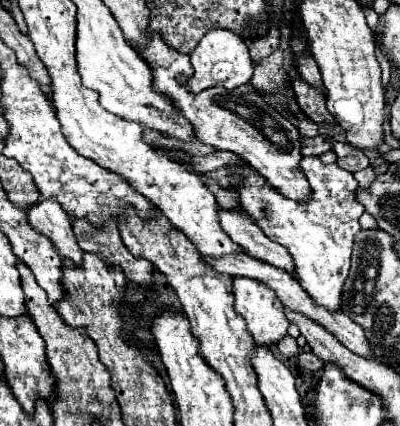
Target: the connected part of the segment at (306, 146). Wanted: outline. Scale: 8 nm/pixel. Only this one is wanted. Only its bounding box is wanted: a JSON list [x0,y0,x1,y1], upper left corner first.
[301,135,333,157]

